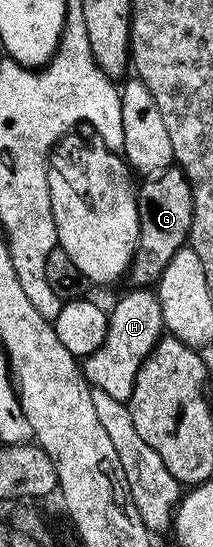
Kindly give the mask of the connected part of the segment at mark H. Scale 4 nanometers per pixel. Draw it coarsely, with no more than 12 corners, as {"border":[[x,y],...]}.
{"border":[[133,287],[83,357],[92,388],[123,402],[165,331],[155,291]]}

